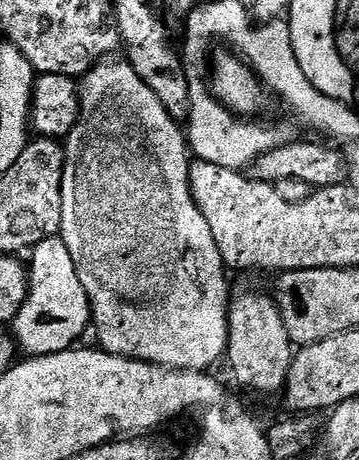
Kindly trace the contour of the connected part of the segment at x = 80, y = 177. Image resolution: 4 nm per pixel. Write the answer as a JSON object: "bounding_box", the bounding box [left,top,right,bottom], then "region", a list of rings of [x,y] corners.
{"bounding_box":[59,59,231,370],"region":[[[102,59],[80,78],[79,112],[75,127],[64,142],[65,170],[61,172],[61,231],[59,240],[67,247],[71,255],[71,263],[75,263],[75,271],[79,275],[79,283],[83,283],[83,291],[89,300],[91,325],[97,328],[96,344],[104,352],[113,353],[116,357],[127,357],[135,361],[150,361],[152,365],[166,365],[169,369],[212,370],[217,360],[226,356],[229,347],[229,302],[231,292],[225,282],[227,266],[219,255],[219,247],[215,247],[215,235],[211,235],[211,223],[199,211],[189,186],[189,166],[191,152],[186,141],[186,130],[159,103],[151,87],[135,75],[128,60]]]}

